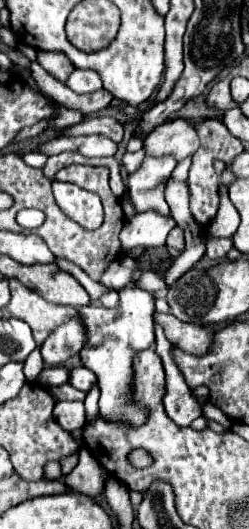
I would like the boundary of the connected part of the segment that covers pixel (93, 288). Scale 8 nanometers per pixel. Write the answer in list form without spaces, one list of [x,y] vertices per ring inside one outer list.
[[[58,258],[58,266],[60,268],[64,268],[66,272],[70,272],[72,276],[76,276],[76,280],[86,288],[86,292],[90,294],[90,298],[92,300],[100,300],[100,296],[102,294],[106,294],[106,292],[110,292],[110,288],[104,288],[104,286],[100,286],[100,282],[94,282],[94,280],[90,280],[78,266],[74,266],[74,264],[70,264],[70,262],[66,262],[64,258]]]

